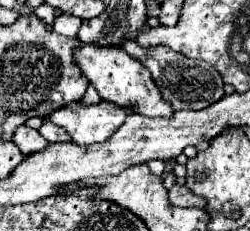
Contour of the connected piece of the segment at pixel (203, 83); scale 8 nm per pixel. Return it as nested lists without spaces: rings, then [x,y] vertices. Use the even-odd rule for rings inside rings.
[[[134,40],[124,42],[122,46],[130,56],[138,58],[152,74],[154,82],[158,84],[158,88],[162,90],[162,96],[166,102],[172,104],[174,110],[202,110],[214,102],[218,102],[224,96],[224,82],[220,72],[214,66],[208,66],[208,62],[200,62],[200,60],[190,60],[184,58],[182,54],[168,50],[166,46],[154,46],[154,48],[142,48],[140,44],[136,44]]]

